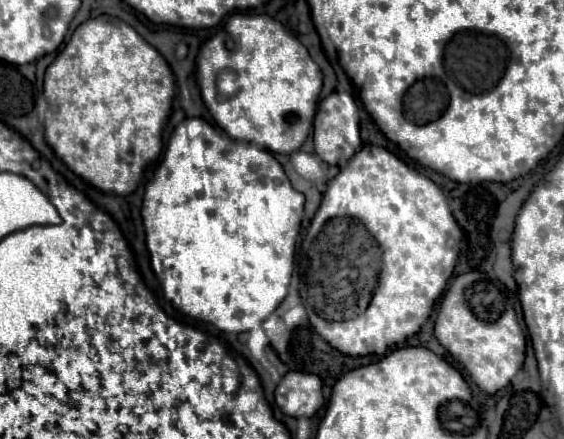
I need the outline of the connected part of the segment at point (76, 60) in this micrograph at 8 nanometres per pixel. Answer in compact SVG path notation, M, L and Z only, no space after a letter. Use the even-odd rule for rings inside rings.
M97 16L83 22L45 72L43 94L47 100L45 140L69 170L103 192L127 196L137 188L143 168L161 154L161 130L169 116L175 76L167 60L145 42L127 22L113 16Z

